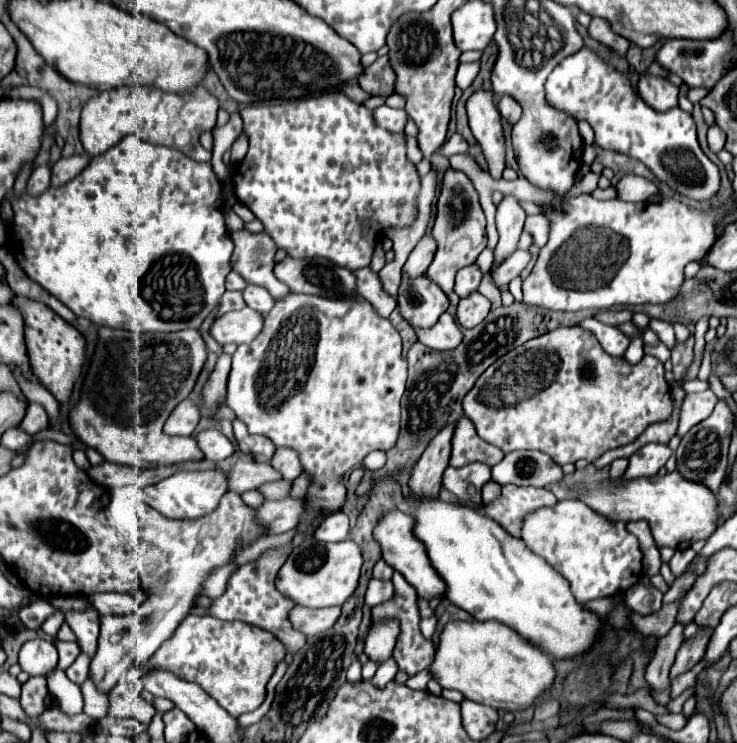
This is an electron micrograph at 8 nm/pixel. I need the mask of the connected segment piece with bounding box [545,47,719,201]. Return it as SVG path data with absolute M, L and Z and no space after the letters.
M581 47L551 71L545 83L545 99L553 109L563 111L577 121L587 121L593 127L595 143L601 149L639 159L659 181L665 181L669 187L695 201L713 197L719 189L719 169L701 151L691 113L685 113L679 107L655 111L645 105L631 83L631 73L633 69L617 71L591 47Z

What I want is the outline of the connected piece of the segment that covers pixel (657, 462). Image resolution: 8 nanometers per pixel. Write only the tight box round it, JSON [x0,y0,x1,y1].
[621,443,673,481]

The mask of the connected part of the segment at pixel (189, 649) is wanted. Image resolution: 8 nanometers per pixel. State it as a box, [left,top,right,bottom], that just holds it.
[147,615,285,717]

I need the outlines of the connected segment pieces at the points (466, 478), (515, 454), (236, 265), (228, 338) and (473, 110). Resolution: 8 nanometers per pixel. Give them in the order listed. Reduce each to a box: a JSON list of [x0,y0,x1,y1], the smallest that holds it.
[[443,463,491,505],[493,451,563,487],[231,229,289,299],[209,307,263,343],[465,89,505,179]]

